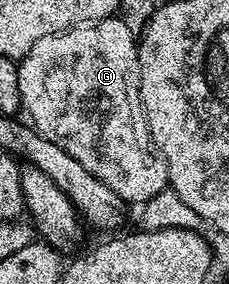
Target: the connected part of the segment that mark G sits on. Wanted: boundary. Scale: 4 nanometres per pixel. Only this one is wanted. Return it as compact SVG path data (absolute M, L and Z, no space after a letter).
M114 16L104 18L98 22L82 22L81 25L71 26L68 30L62 30L59 34L43 36L43 40L34 44L31 52L27 52L19 62L21 104L24 113L26 115L30 114L28 117L35 129L47 140L59 144L59 148L63 148L63 152L75 156L75 160L79 160L79 164L83 164L83 168L87 168L87 172L91 172L96 178L103 180L103 184L107 184L107 188L111 188L111 192L118 194L126 204L133 204L133 202L144 204L149 198L163 192L169 186L169 169L165 159L157 153L157 147L153 145L153 138L149 135L149 125L145 122L145 110L141 107L141 65L137 59L138 45L138 39L130 28L127 28L123 18Z

